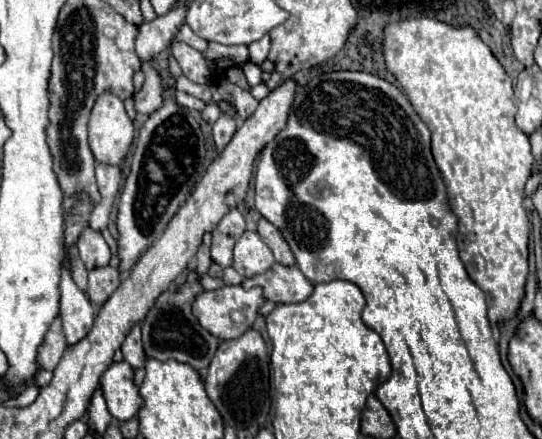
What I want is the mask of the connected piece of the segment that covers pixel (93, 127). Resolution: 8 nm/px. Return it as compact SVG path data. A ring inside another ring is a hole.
M103 94L89 118L89 148L99 164L119 166L133 142L133 122L115 94Z

